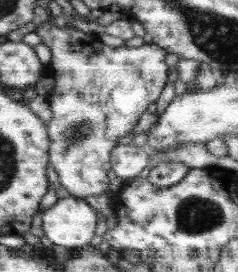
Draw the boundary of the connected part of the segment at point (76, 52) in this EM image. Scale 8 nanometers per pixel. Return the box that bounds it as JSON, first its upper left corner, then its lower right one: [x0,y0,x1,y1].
[34,21,168,204]

